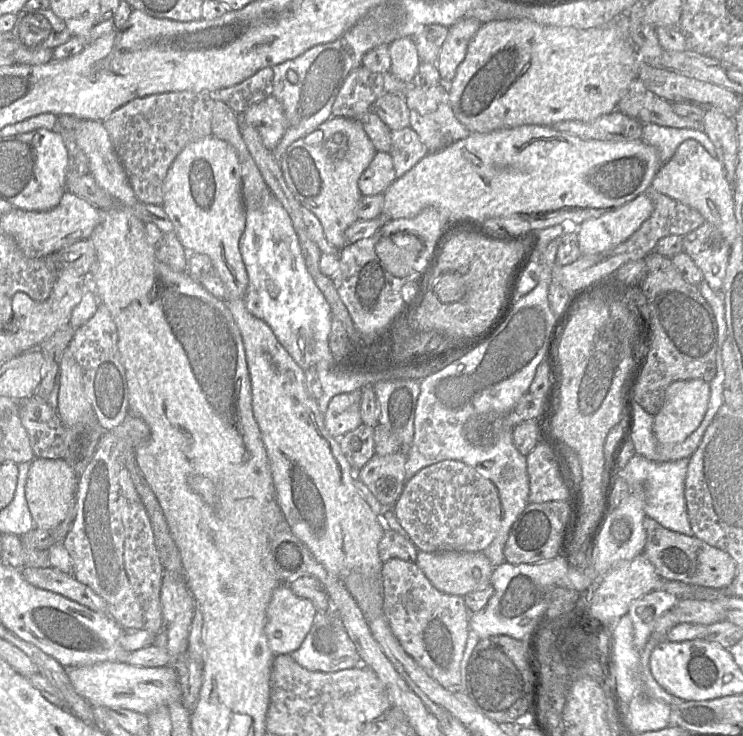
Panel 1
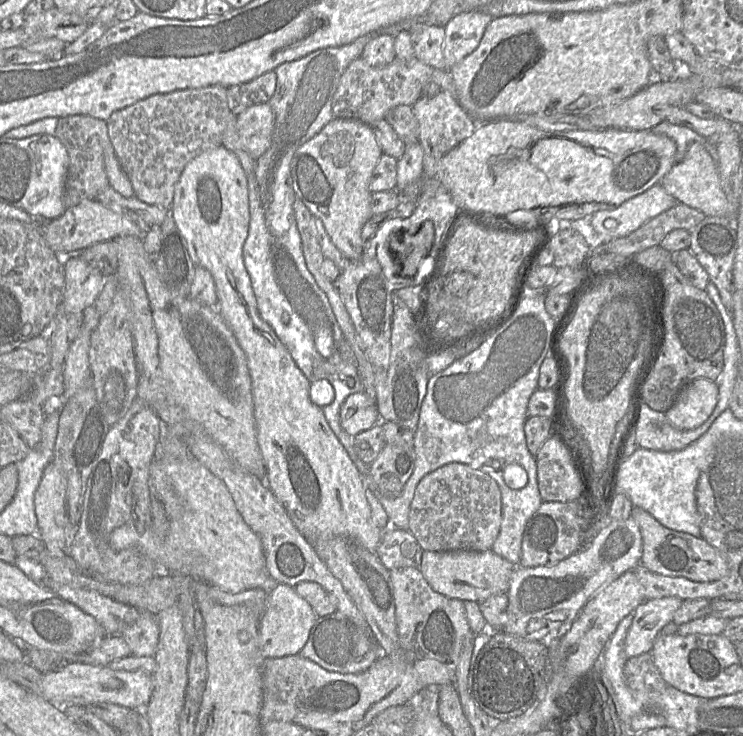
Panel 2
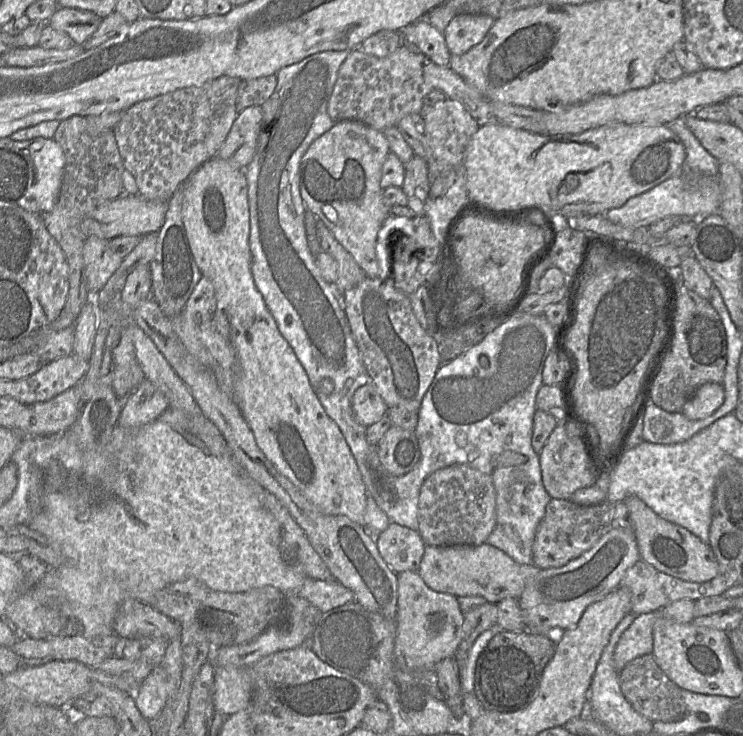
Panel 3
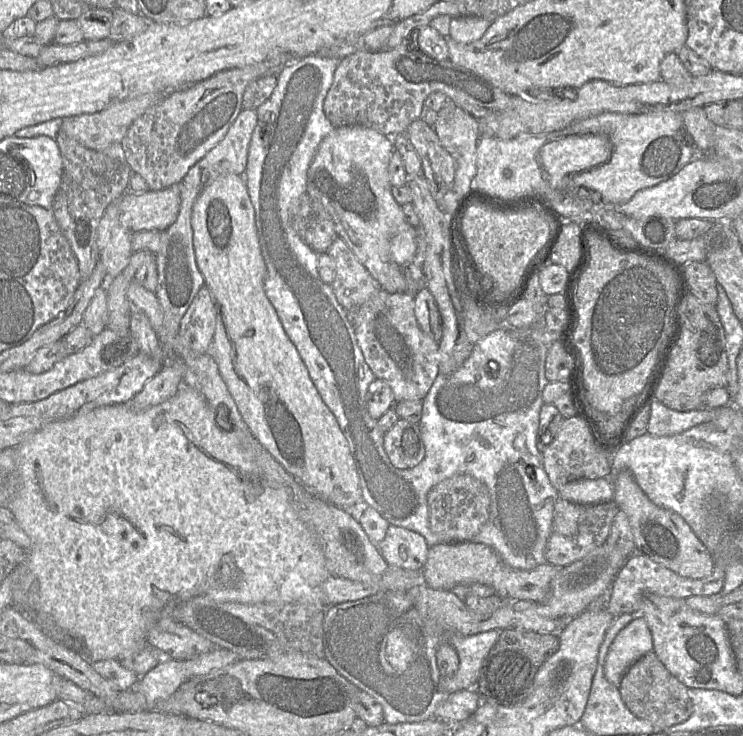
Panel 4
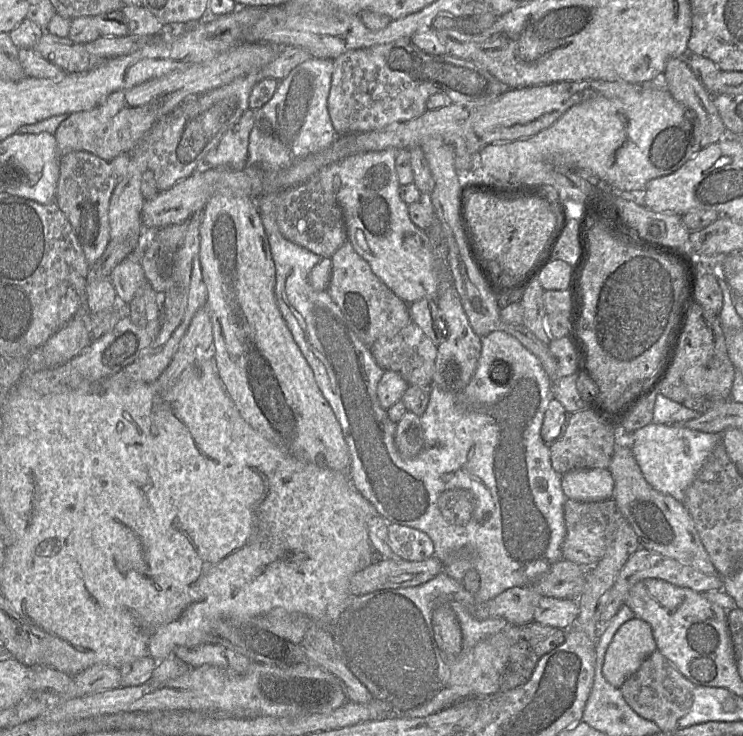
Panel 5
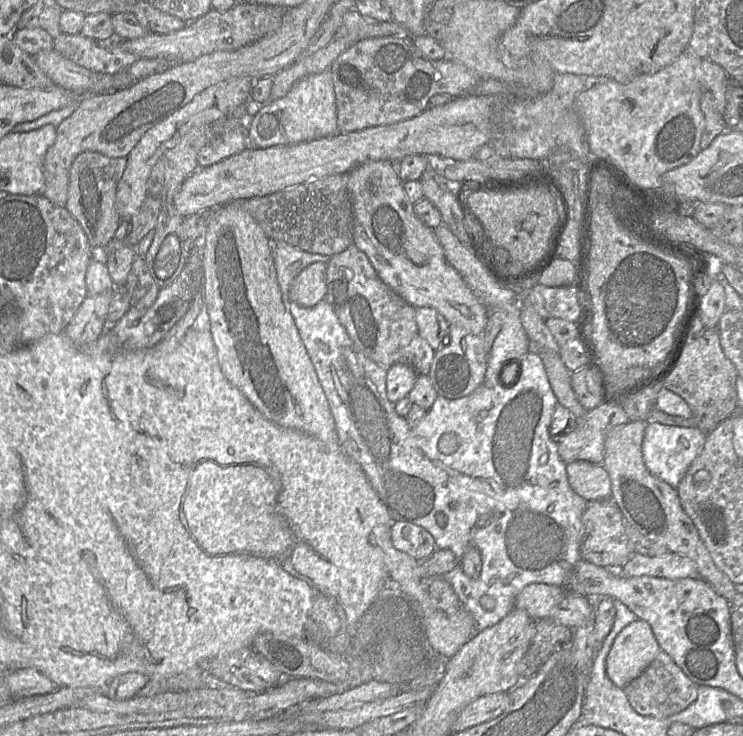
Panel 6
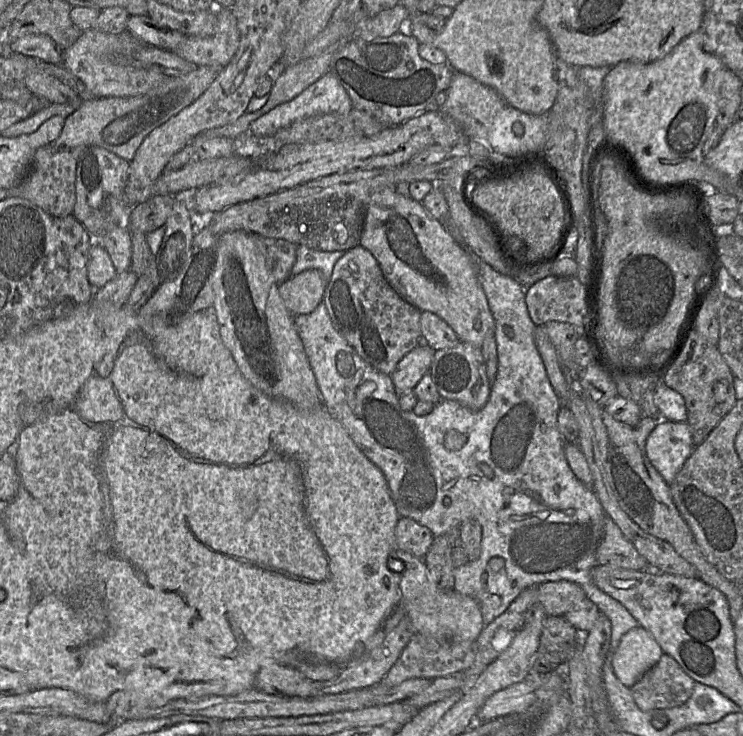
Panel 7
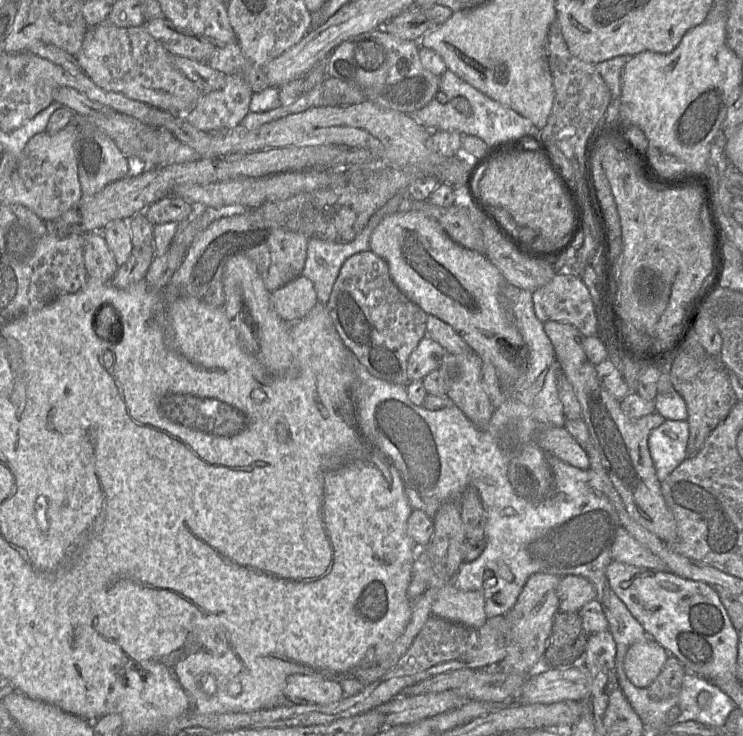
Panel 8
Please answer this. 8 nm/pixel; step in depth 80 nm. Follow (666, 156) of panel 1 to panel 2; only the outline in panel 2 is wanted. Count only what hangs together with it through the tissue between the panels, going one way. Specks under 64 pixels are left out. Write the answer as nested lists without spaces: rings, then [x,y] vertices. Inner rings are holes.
[[[662,122],[651,129],[654,134],[663,135],[672,139],[676,144],[676,163],[682,161],[687,148],[692,143],[704,145],[710,156],[718,165],[718,155],[715,146],[706,138],[700,136],[687,127],[673,125],[669,122]]]

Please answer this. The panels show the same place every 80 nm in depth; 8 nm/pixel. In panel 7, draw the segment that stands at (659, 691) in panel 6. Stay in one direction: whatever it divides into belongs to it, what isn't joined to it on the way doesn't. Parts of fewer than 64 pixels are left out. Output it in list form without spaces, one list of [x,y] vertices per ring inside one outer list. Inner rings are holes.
[[[663,653],[659,661],[646,671],[630,689],[639,709],[652,711],[684,704],[692,695],[694,683],[693,679],[683,671],[673,657]]]

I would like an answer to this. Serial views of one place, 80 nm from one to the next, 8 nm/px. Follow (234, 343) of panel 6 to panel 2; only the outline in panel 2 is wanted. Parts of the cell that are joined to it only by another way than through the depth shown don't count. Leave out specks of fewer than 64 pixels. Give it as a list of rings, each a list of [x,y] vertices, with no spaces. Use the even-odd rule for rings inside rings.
[[[223,145],[207,150],[185,166],[175,186],[170,210],[177,228],[185,239],[192,262],[196,267],[205,268],[213,276],[218,297],[217,311],[246,354],[252,381],[257,442],[266,465],[267,486],[282,503],[296,528],[309,542],[330,536],[345,536],[355,539],[369,551],[376,552],[383,530],[372,518],[365,496],[365,477],[332,431],[322,408],[312,400],[310,381],[296,365],[275,331],[259,314],[243,258],[243,245],[250,222],[247,181],[247,175],[233,152]]]

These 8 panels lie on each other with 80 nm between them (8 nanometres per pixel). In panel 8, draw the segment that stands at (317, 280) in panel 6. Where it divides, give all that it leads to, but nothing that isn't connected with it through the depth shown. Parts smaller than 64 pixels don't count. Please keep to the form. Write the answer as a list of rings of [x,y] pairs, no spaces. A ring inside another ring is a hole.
[[[301,275],[271,293],[270,303],[284,321],[294,323],[314,308],[318,298],[313,283]]]

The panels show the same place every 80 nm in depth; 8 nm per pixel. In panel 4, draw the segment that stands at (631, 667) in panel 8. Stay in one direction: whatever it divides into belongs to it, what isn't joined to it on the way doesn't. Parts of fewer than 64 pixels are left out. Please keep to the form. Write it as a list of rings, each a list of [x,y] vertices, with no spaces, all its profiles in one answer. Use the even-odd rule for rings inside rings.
[[[641,615],[622,628],[608,649],[604,663],[606,679],[619,688],[629,667],[645,654],[653,651],[652,633]]]

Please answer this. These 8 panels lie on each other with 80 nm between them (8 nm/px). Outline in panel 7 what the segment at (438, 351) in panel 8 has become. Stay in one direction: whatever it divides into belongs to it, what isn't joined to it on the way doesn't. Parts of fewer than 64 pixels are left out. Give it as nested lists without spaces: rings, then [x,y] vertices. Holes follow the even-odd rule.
[[[422,342],[401,359],[390,376],[399,395],[412,391],[421,378],[428,373],[435,352],[429,345]]]

